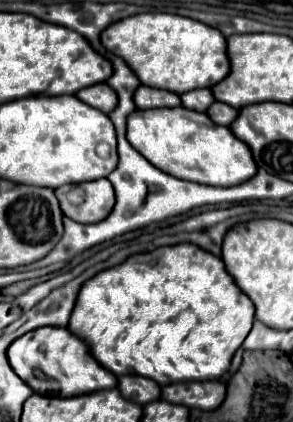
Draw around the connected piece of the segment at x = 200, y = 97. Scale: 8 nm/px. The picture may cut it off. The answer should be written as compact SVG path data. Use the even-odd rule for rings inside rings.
M206 88L206 90L190 90L186 94L180 94L180 100L182 100L182 106L204 112L214 102L214 96L212 96L212 90Z

